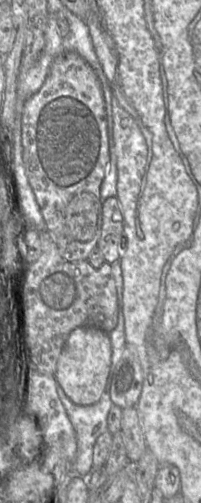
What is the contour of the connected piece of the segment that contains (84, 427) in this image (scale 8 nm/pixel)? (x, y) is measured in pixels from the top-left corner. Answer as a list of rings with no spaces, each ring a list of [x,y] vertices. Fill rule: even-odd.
[[[59,386],[57,393],[76,433],[77,452],[73,469],[78,475],[84,476],[92,469],[93,446],[96,439],[108,431],[107,416],[113,403],[107,391],[99,401],[90,405],[73,403]]]

